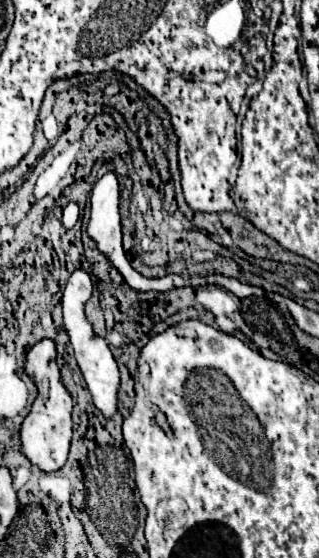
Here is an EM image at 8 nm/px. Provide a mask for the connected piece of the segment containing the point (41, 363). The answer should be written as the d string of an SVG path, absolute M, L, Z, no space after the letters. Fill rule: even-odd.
M41 338L35 344L31 344L25 352L23 370L29 378L33 378L39 394L37 394L37 400L33 402L31 412L27 414L27 418L21 426L21 444L23 444L21 450L43 472L61 470L67 460L71 434L73 434L73 422L71 422L73 400L71 400L71 392L61 382L61 370L57 364L55 342L51 338Z

